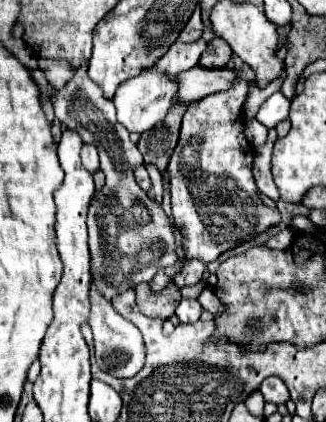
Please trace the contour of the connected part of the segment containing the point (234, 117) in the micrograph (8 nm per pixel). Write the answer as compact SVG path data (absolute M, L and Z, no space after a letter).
M238 78L232 86L232 90L216 92L210 94L194 104L188 106L184 120L182 120L182 130L180 130L180 140L178 146L170 158L168 164L168 174L170 174L170 194L172 194L172 214L176 218L178 230L182 232L184 240L182 246L186 250L186 256L170 268L162 268L152 280L150 280L150 290L152 292L162 292L176 274L180 274L182 266L186 260L200 260L204 264L218 260L218 256L234 246L240 246L242 242L248 242L268 230L270 226L276 226L280 222L280 212L276 208L266 206L260 202L258 188L252 178L252 156L254 156L254 146L246 140L244 136L244 116L242 116L242 100L246 98L246 88L248 82Z

